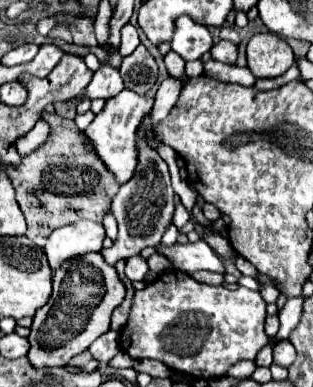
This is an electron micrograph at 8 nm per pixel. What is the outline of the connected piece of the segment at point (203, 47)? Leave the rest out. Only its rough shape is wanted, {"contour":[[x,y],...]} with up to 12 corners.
{"contour":[[190,16],[174,22],[172,50],[186,62],[212,48],[212,34]]}

